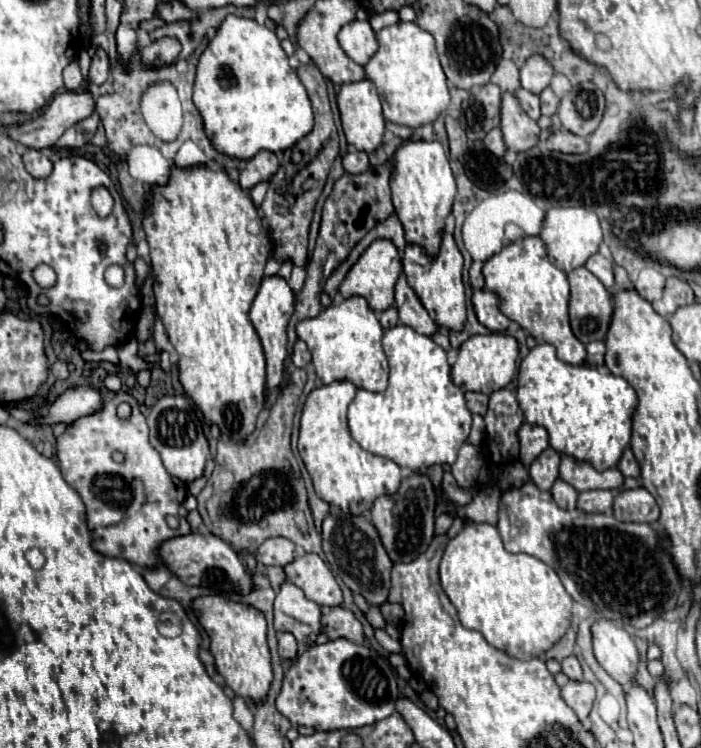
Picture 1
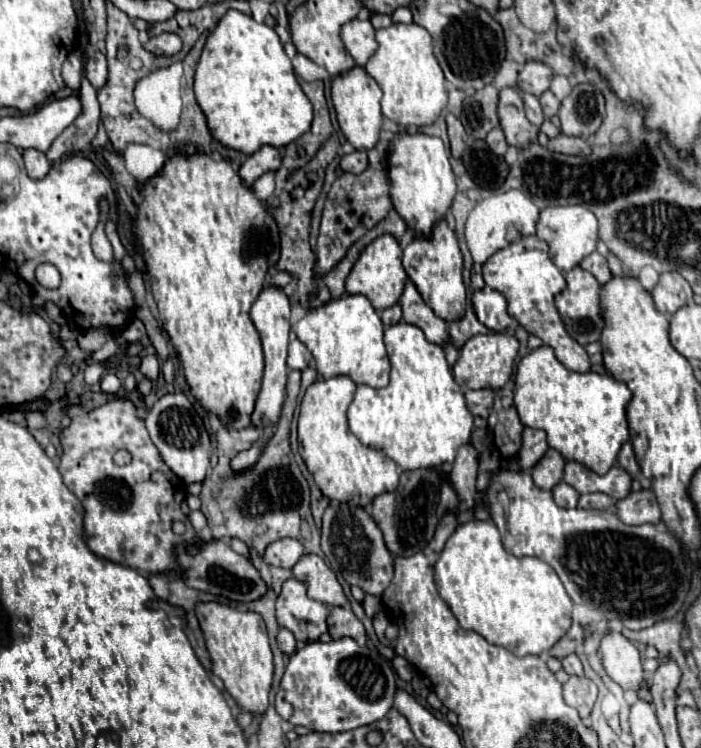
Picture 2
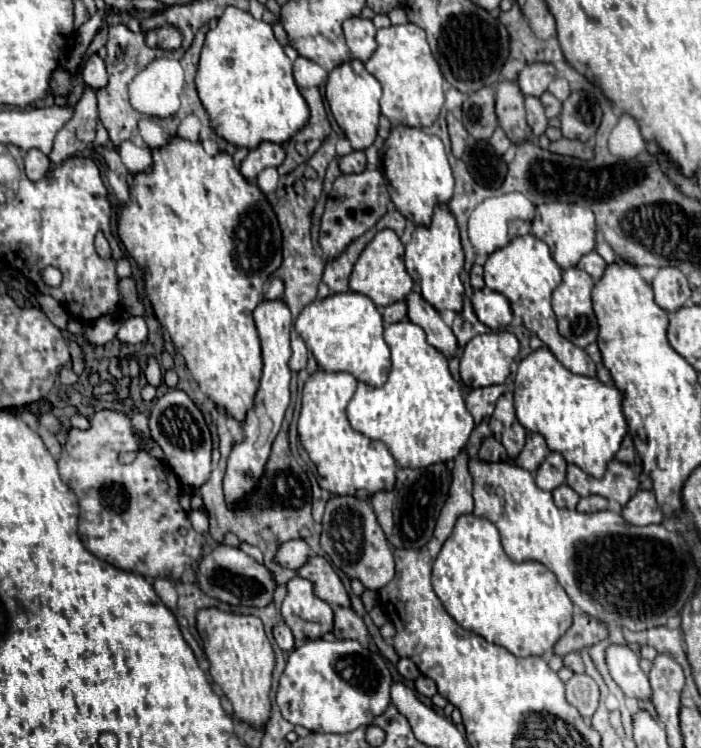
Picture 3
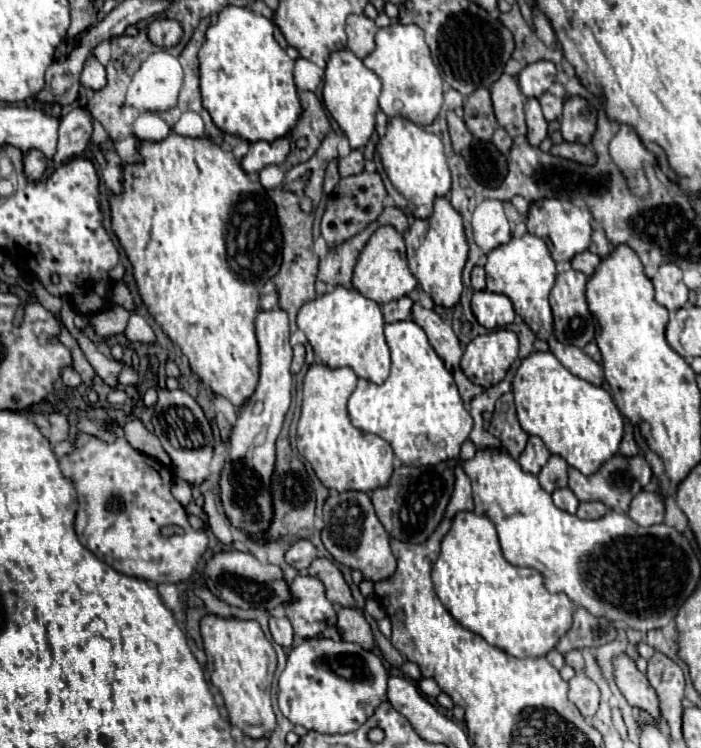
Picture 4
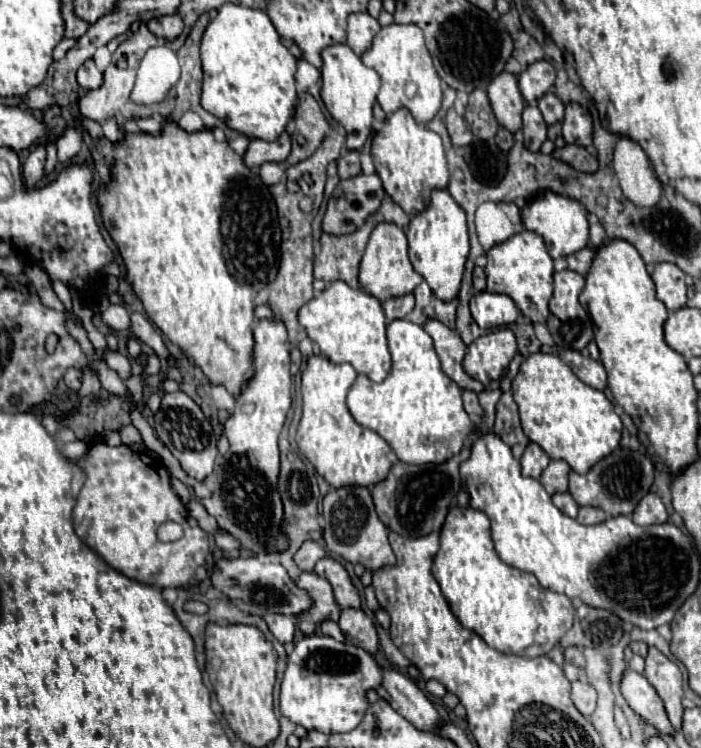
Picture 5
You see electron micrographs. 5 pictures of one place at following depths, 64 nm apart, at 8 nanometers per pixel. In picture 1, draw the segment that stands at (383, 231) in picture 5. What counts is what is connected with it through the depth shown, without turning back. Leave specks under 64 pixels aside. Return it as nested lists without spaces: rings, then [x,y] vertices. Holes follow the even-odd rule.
[[[380,238],[380,240],[374,240],[366,248],[362,258],[358,258],[358,262],[350,268],[350,272],[346,274],[346,278],[340,286],[340,294],[344,298],[364,296],[372,310],[382,312],[394,304],[394,288],[396,288],[396,280],[400,278],[400,274],[402,274],[402,260],[400,260],[398,248],[390,240]]]

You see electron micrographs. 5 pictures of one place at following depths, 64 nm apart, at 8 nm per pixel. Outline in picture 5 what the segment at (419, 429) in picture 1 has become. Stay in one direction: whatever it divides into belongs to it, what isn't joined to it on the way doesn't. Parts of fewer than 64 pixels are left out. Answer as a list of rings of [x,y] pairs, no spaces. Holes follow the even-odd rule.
[[[392,320],[386,328],[392,352],[392,370],[380,384],[358,374],[348,392],[348,408],[358,424],[378,432],[406,464],[440,464],[464,446],[472,422],[462,408],[460,388],[442,372],[430,334],[406,320]]]

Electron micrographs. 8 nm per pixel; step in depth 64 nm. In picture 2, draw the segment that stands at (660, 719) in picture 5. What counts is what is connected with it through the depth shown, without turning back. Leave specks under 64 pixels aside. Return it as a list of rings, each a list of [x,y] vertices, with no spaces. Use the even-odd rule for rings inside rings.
[[[610,632],[600,642],[600,656],[608,676],[624,690],[640,690],[646,682],[646,674],[640,666],[640,654],[636,646],[620,632]]]

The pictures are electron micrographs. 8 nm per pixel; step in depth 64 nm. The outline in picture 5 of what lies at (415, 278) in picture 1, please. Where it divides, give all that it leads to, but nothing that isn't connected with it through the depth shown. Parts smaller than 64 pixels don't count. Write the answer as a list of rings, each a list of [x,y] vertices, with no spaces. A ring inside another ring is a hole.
[[[432,190],[428,206],[408,224],[408,246],[414,270],[428,282],[436,298],[452,300],[458,296],[464,264],[470,250],[466,212],[448,194],[448,190]]]

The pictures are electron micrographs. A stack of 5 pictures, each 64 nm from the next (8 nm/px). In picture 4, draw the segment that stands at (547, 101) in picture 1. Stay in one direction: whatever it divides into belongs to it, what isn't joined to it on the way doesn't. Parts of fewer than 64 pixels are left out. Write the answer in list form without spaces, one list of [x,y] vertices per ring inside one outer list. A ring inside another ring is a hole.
[[[546,92],[544,96],[540,96],[540,98],[538,98],[538,102],[540,102],[542,112],[544,112],[544,118],[546,118],[548,122],[558,120],[558,118],[562,116],[562,100],[560,100],[558,96],[554,96],[554,94]]]

